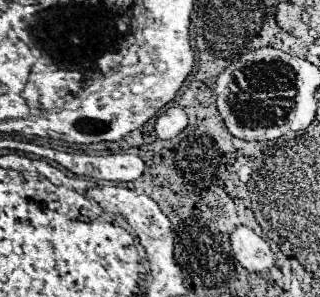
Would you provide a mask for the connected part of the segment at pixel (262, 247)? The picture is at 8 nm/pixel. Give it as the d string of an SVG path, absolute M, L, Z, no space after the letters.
M237 226L231 234L231 250L235 258L251 272L269 270L275 264L275 256L269 248L269 244L257 236L247 226Z

